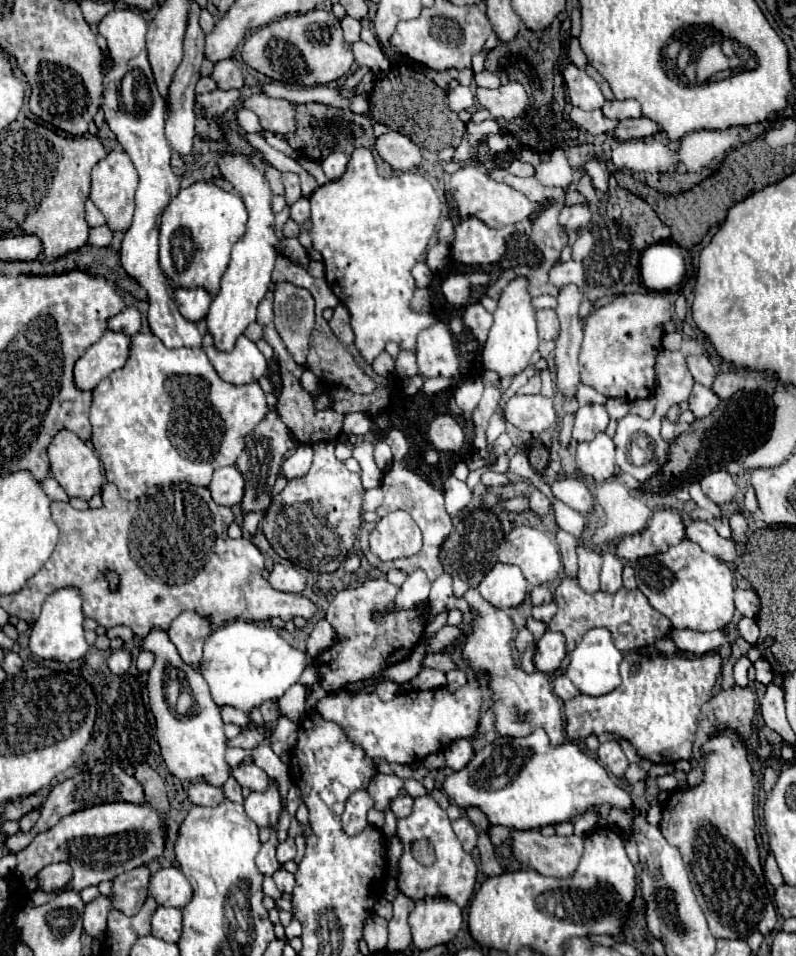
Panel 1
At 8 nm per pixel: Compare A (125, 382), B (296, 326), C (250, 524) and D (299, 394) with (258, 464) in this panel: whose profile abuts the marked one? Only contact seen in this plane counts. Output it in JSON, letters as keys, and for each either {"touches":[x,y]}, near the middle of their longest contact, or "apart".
{"A":{"touches":[248,435]},"B":"apart","C":{"touches":[254,511]},"D":{"touches":[286,426]}}

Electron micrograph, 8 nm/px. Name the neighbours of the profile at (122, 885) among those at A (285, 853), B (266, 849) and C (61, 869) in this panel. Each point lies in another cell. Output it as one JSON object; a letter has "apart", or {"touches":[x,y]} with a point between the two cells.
{"A":"apart","B":"apart","C":"apart"}

